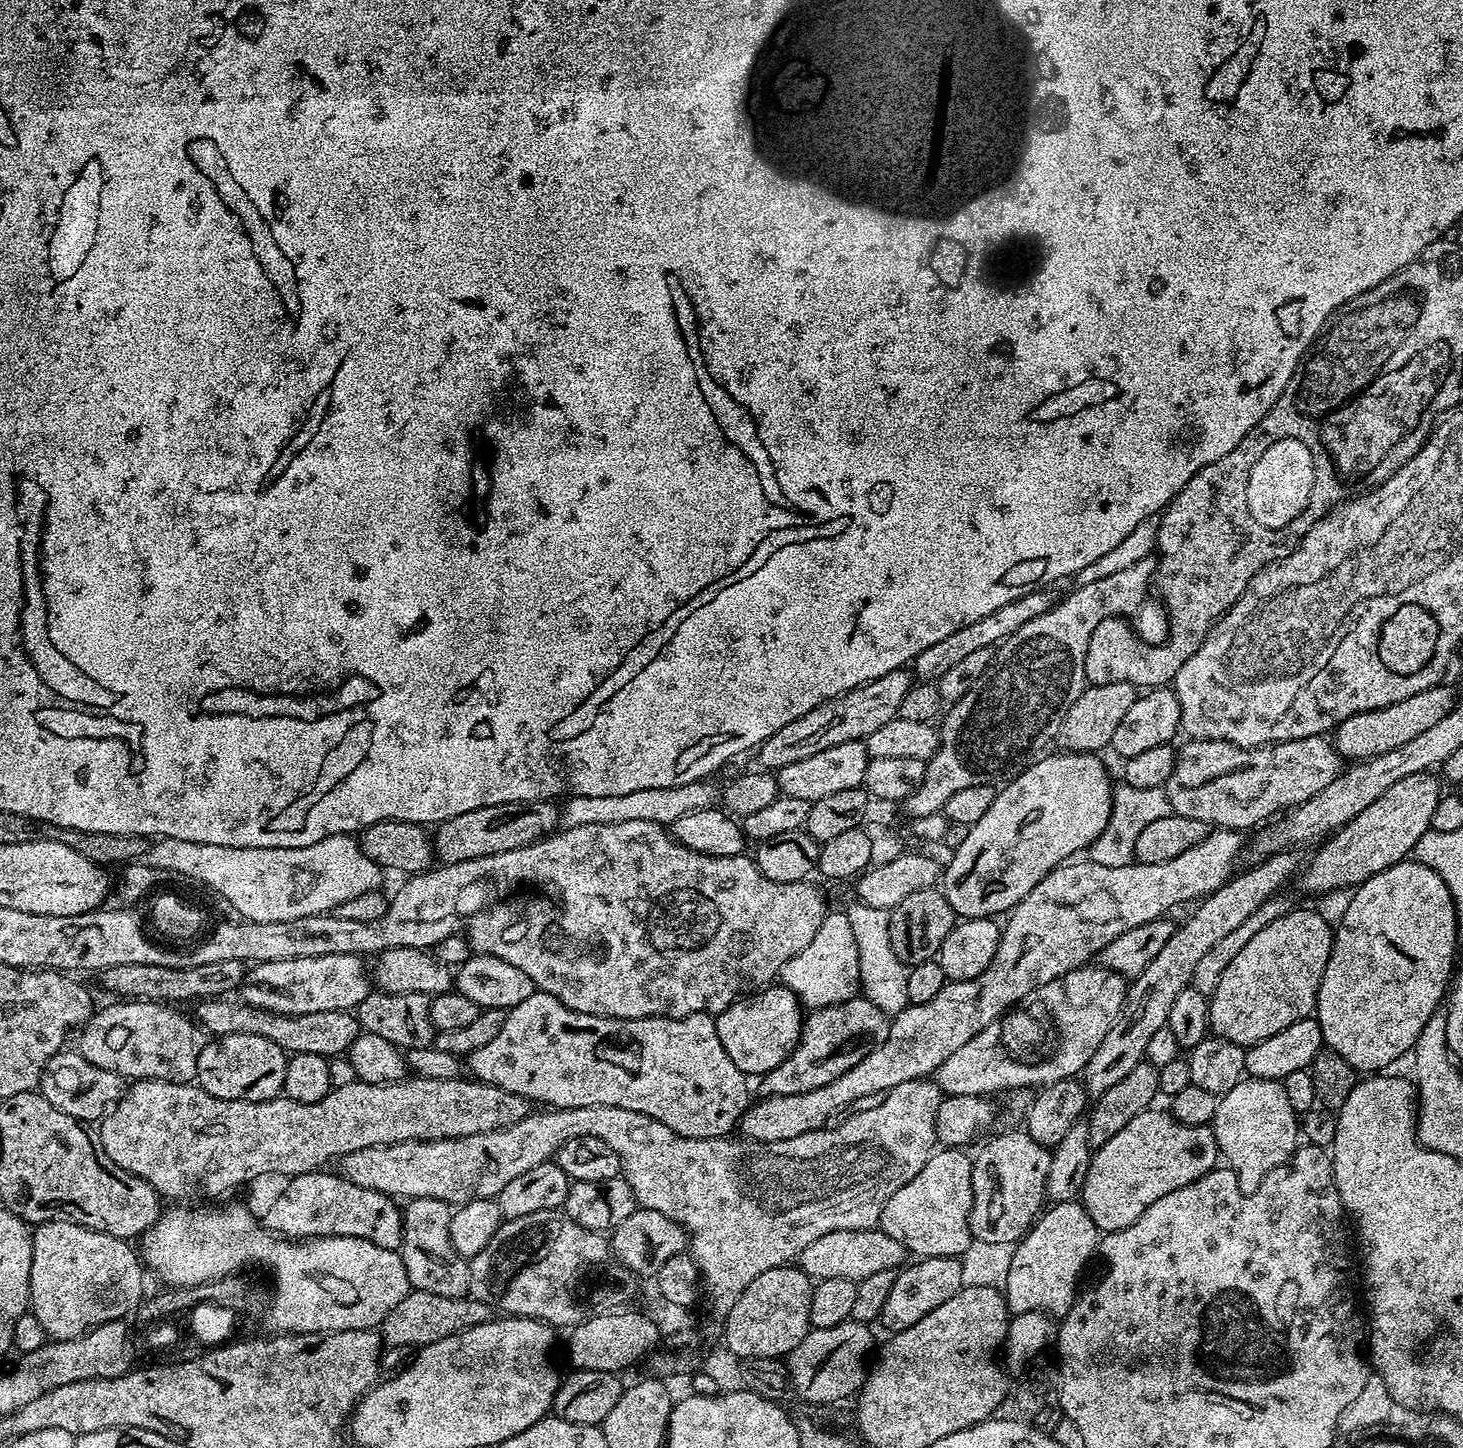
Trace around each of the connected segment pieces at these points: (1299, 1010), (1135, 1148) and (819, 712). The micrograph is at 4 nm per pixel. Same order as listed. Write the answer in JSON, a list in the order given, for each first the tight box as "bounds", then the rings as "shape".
[{"bounds":[1208,906,1333,1046],"shape":[[[1296,906],[1292,911],[1282,914],[1282,918],[1274,918],[1274,922],[1270,922],[1270,926],[1264,927],[1259,934],[1254,934],[1254,938],[1250,938],[1250,942],[1246,942],[1246,947],[1234,957],[1234,962],[1230,962],[1230,966],[1226,966],[1226,970],[1222,970],[1222,978],[1218,978],[1218,986],[1212,992],[1208,1006],[1208,1022],[1211,1031],[1223,1040],[1229,1040],[1241,1046],[1251,1046],[1278,1034],[1278,1030],[1286,1030],[1286,1026],[1294,1026],[1294,1022],[1309,1019],[1316,1010],[1318,990],[1322,982],[1322,974],[1326,970],[1326,962],[1330,958],[1333,935],[1333,925],[1331,923],[1328,925],[1327,918],[1312,908]]]},{"bounds":[1082,1111,1218,1233],"shape":[[[1156,1111],[1138,1114],[1138,1118],[1122,1126],[1110,1142],[1092,1153],[1082,1203],[1101,1233],[1122,1230],[1130,1226],[1130,1222],[1138,1222],[1158,1198],[1190,1186],[1190,1182],[1217,1167],[1218,1149],[1211,1127],[1195,1128],[1178,1122],[1171,1111]]]},{"bounds":[754,667,913,770],"shape":[[[902,667],[814,706],[814,710],[802,718],[794,718],[794,722],[786,722],[782,730],[762,741],[754,752],[754,757],[760,763],[757,765],[764,770],[778,770],[782,766],[790,766],[790,762],[802,762],[813,754],[819,754],[821,750],[830,750],[830,746],[842,746],[842,742],[855,740],[864,741],[874,734],[874,730],[879,730],[886,726],[886,722],[899,717],[902,698],[906,698],[906,690],[910,690],[913,683],[913,673],[907,667]]]}]

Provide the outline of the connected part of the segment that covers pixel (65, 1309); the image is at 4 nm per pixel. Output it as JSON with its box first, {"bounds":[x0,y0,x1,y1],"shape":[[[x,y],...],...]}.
{"bounds":[28,1220,145,1341],"shape":[[[47,1220],[45,1224],[35,1225],[32,1232],[32,1261],[30,1262],[30,1290],[28,1291],[28,1299],[30,1301],[30,1310],[38,1318],[38,1322],[42,1322],[42,1330],[46,1330],[46,1334],[53,1341],[73,1340],[75,1336],[80,1336],[83,1332],[89,1332],[91,1328],[96,1328],[100,1324],[108,1324],[111,1320],[124,1320],[127,1312],[135,1313],[140,1307],[141,1300],[145,1299],[144,1292],[144,1272],[145,1265],[142,1263],[141,1257],[132,1249],[133,1245],[126,1240],[119,1240],[105,1232],[95,1232],[81,1224],[75,1224],[69,1220]]]}

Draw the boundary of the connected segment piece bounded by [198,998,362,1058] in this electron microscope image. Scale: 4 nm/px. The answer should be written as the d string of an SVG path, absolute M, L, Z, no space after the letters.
M213 998L199 1005L198 1023L205 1033L213 1037L230 1034L258 1034L270 1038L286 1054L318 1054L325 1058L340 1058L347 1053L354 1038L362 1029L359 1019L351 1011L318 1010L318 1014L298 1014L283 1016L277 1012L267 1012L261 1008L251 1008L243 1002L231 1004L228 998Z

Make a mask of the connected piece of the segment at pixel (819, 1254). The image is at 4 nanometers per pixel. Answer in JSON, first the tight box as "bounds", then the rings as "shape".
{"bounds":[798,1228,910,1282],"shape":[[[876,1228],[834,1230],[830,1234],[822,1234],[822,1238],[815,1242],[810,1242],[810,1246],[806,1246],[806,1250],[800,1252],[798,1264],[805,1274],[817,1281],[826,1278],[846,1278],[859,1282],[872,1274],[903,1269],[909,1256],[910,1253],[902,1246],[902,1242],[890,1238],[890,1234]]]}

